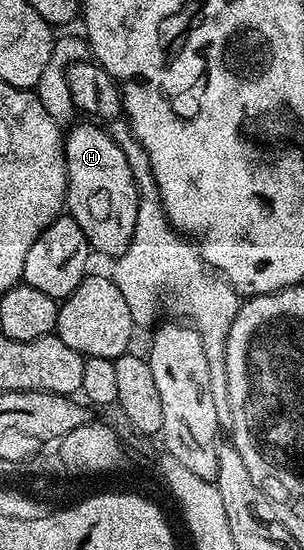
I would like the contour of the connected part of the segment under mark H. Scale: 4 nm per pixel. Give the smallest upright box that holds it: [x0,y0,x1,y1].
[62,123,140,259]

